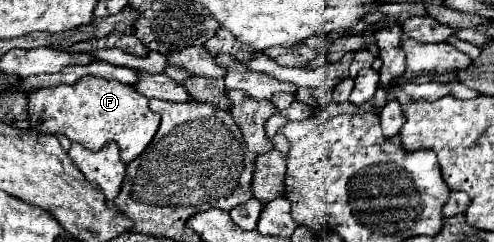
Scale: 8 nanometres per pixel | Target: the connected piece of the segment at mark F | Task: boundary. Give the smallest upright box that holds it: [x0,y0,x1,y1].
[30,77,160,163]

